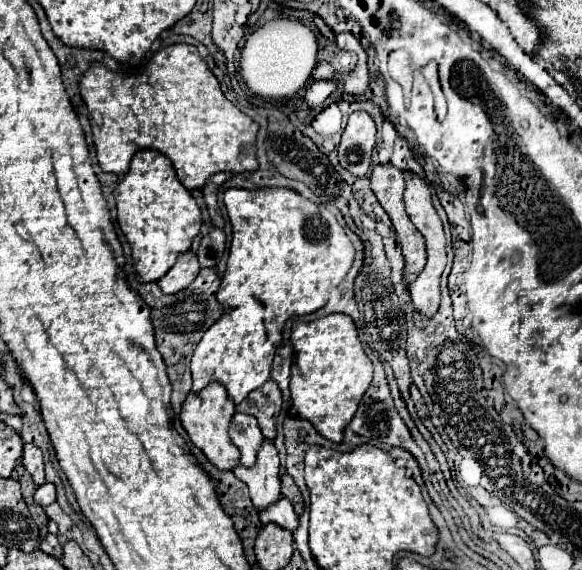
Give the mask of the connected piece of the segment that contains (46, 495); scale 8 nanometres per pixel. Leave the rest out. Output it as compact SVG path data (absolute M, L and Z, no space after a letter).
M42 484L42 486L38 486L38 490L36 490L36 494L34 494L34 500L40 504L40 506L48 506L48 504L52 504L54 500L56 500L56 488L54 488L54 484Z

